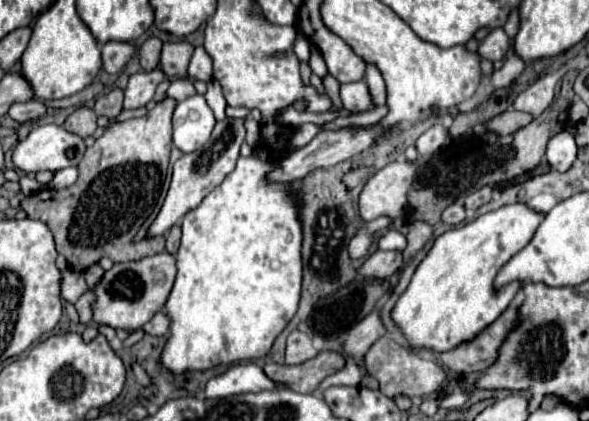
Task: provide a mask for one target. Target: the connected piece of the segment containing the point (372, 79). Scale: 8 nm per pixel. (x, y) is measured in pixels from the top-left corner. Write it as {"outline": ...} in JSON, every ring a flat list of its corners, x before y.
{"outline":[[367,65,367,75,365,75,365,83,369,87,371,93,371,101,373,101,373,109,379,107,381,103,385,103,385,83,383,77,379,75,375,65]]}

